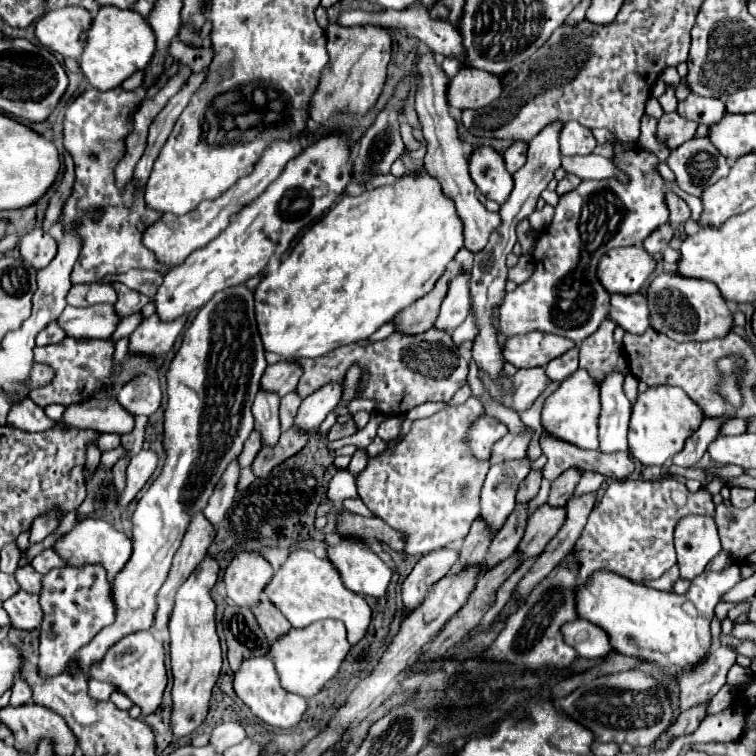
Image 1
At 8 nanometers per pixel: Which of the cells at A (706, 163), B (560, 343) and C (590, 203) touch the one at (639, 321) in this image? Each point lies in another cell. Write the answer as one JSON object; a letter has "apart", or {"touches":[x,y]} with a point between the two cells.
{"A":"apart","B":"apart","C":{"touches":[609,305]}}

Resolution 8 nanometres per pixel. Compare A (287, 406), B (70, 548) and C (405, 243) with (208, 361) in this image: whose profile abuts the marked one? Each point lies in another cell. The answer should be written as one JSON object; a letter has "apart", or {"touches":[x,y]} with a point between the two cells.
{"A":"apart","B":{"touches":[126,561]},"C":{"touches":[256,322]}}

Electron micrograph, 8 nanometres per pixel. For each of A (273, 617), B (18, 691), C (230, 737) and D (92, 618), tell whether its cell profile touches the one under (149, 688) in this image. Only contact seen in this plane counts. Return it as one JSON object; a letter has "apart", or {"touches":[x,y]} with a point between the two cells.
{"A":"apart","B":"apart","C":"apart","D":"apart"}

